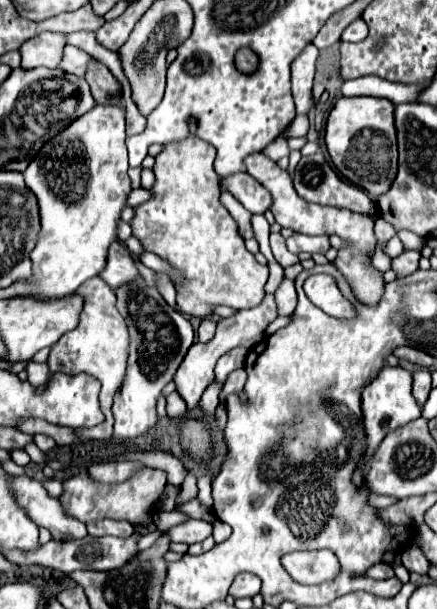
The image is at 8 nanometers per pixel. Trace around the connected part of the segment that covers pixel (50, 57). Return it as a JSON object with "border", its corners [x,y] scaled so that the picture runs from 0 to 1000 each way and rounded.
{"border":[[[98,53],[85,62],[57,69],[48,82],[48,112],[130,112],[144,92],[144,79],[153,76],[153,62],[140,53]]]}

